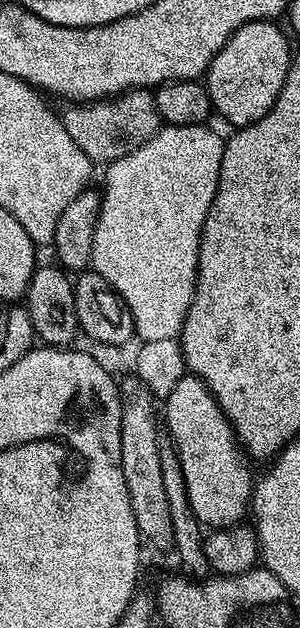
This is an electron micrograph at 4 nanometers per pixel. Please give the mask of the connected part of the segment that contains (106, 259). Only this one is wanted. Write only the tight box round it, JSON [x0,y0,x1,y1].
[90,124,223,341]

